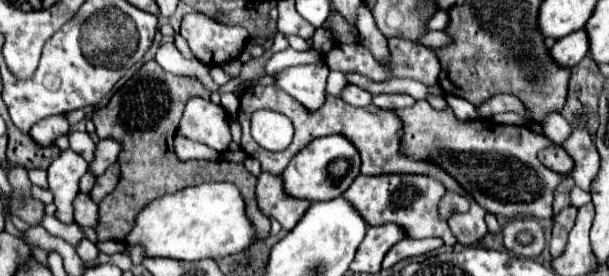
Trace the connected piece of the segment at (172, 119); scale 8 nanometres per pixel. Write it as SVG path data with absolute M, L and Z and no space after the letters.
M154 60L146 62L116 94L104 108L94 110L96 134L100 138L116 138L122 142L122 152L118 164L122 168L122 178L112 194L100 202L100 224L96 228L98 240L124 240L136 222L136 212L144 208L148 200L156 200L164 194L172 194L192 184L200 182L232 182L240 188L248 218L254 222L260 238L266 238L270 232L270 220L258 210L256 204L256 176L252 176L242 164L226 166L224 162L178 162L172 140L178 130L186 102L192 96L208 100L210 92L194 78L180 78L164 72Z

